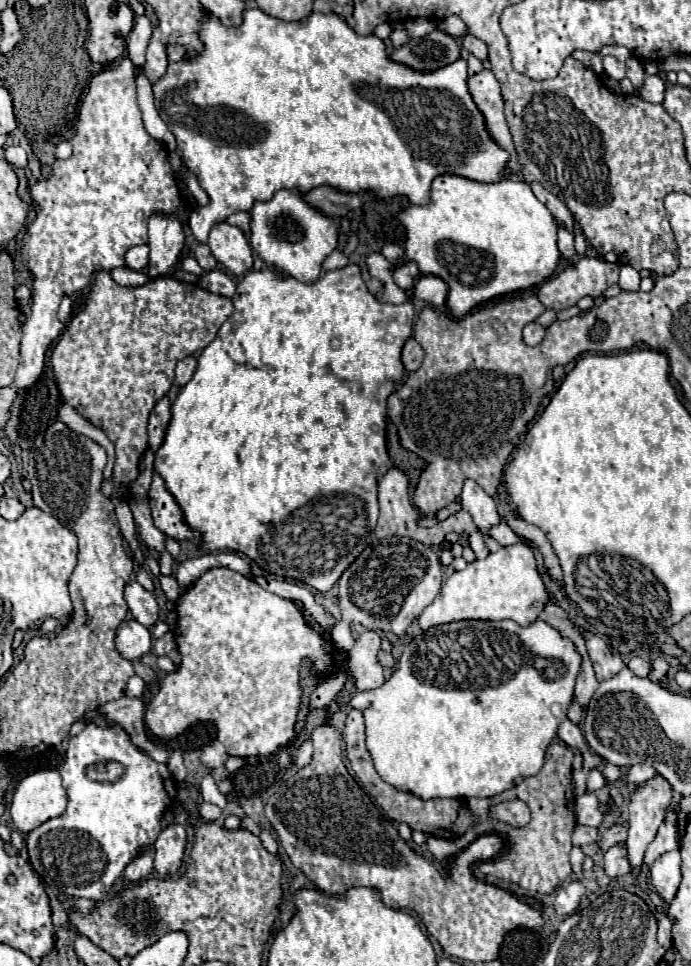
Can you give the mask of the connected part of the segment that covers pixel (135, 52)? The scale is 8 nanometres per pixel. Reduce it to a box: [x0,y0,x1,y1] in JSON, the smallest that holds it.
[126,15,152,69]

